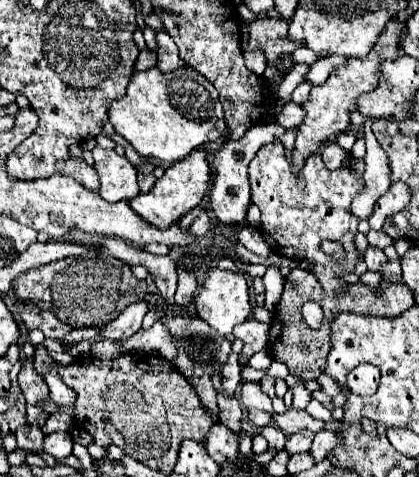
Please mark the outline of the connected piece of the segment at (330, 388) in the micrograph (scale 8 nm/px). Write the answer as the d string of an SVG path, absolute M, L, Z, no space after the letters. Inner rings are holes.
M326 373L318 377L318 383L320 383L322 391L324 391L326 395L330 395L330 397L336 397L336 395L340 393L340 383L338 383L334 377L326 375Z

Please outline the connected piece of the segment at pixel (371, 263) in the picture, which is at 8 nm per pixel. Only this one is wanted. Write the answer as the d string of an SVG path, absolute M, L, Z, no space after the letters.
M368 247L366 253L364 253L364 261L368 265L368 271L374 271L378 273L382 269L384 263L388 263L388 257L384 255L382 249L376 249L376 247Z

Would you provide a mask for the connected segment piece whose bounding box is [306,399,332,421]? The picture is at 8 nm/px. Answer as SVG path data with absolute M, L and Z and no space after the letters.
M312 399L312 403L306 407L306 411L310 411L310 415L314 415L316 419L324 419L324 421L332 419L332 413L326 407L322 407L316 399Z

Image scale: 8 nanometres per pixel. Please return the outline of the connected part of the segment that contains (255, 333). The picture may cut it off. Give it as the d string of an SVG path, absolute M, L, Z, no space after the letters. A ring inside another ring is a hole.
M248 319L242 325L234 327L234 337L244 341L244 349L242 349L242 359L240 363L248 363L248 359L266 349L268 347L268 331L270 331L270 323L262 323L256 319Z

